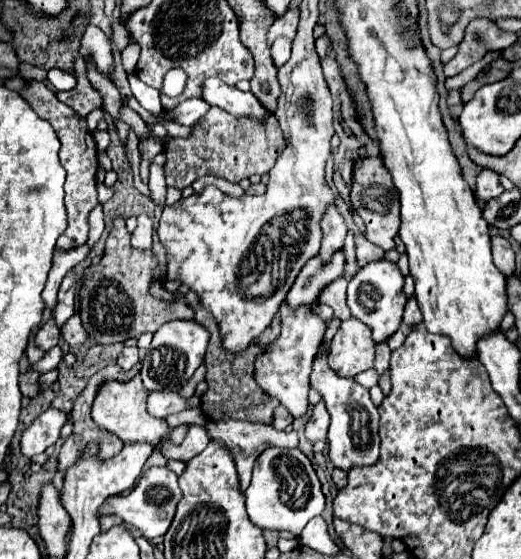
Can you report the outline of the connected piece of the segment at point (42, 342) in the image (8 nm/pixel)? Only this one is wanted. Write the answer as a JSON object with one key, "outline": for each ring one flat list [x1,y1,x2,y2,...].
{"outline":[[50,319,50,321,44,323,44,327,38,329,38,333,36,333,36,337,34,337,34,343,36,343,38,349,48,351,50,347,58,345,58,337,60,337,60,329,58,329,56,323]]}

